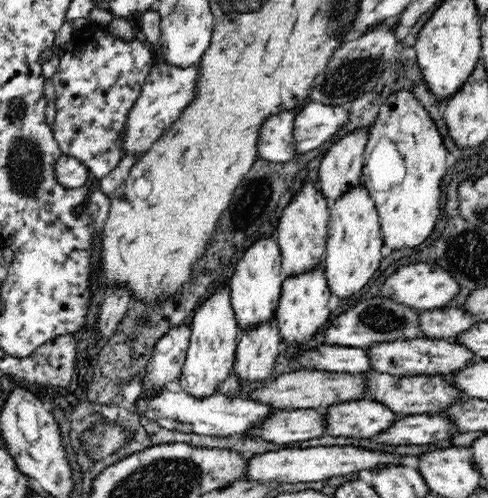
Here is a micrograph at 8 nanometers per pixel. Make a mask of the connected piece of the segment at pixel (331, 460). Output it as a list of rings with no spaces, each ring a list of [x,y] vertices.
[[[291,445],[276,451],[270,451],[248,462],[248,476],[244,480],[253,478],[260,482],[320,482],[336,477],[346,477],[361,471],[374,472],[374,470],[386,470],[394,466],[404,466],[403,457],[406,454],[394,454],[389,451],[367,449],[359,446],[316,446]]]

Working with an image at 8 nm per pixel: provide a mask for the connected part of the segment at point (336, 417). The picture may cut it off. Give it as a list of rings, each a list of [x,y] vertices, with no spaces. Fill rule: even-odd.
[[[370,399],[330,406],[323,411],[327,434],[350,438],[374,438],[400,418],[384,404]]]

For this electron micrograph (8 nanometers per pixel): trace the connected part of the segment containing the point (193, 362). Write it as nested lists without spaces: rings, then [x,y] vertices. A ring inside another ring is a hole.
[[[222,288],[216,294],[212,294],[194,312],[194,318],[188,322],[188,326],[191,329],[190,343],[179,378],[179,385],[187,396],[204,400],[206,397],[216,396],[220,384],[233,372],[237,335],[240,329],[234,319],[234,309],[230,305],[230,289]]]

